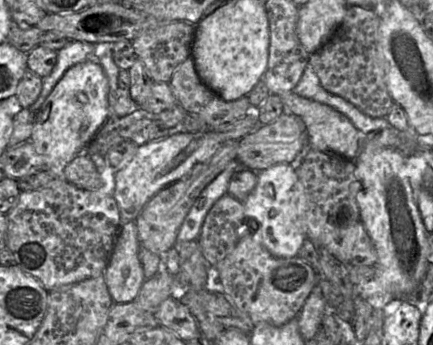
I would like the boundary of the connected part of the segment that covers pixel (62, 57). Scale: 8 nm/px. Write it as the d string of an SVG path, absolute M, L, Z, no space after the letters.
M71 40L59 50L57 52L57 63L53 71L43 78L41 93L29 109L36 114L65 72L72 66L87 60L94 60L94 44Z

